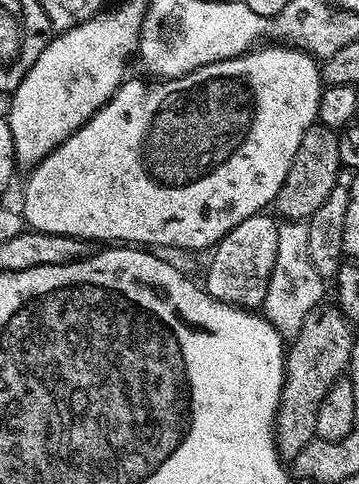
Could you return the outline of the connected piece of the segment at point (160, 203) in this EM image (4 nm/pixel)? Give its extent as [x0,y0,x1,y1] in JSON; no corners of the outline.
[21,46,325,250]

